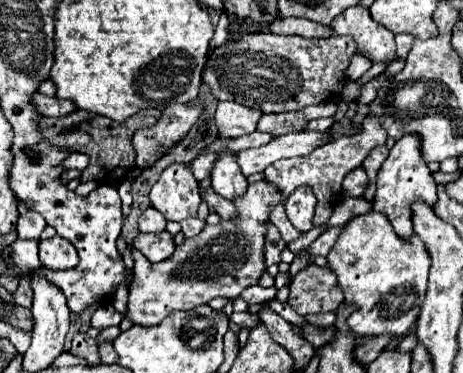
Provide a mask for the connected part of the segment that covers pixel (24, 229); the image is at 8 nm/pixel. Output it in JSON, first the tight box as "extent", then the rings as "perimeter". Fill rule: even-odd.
{"extent":[17,211,45,241],"perimeter":[[[27,211],[23,217],[19,217],[19,223],[17,223],[17,231],[19,231],[19,239],[33,239],[33,241],[39,241],[39,235],[43,233],[45,229],[45,219],[35,213],[35,211]]]}

